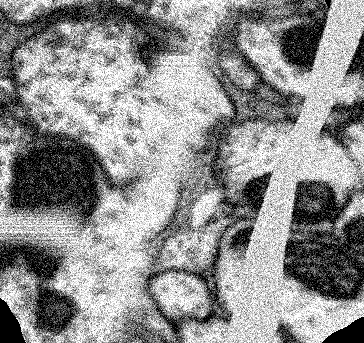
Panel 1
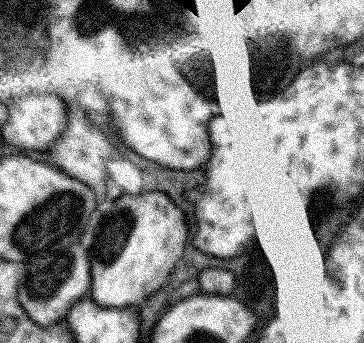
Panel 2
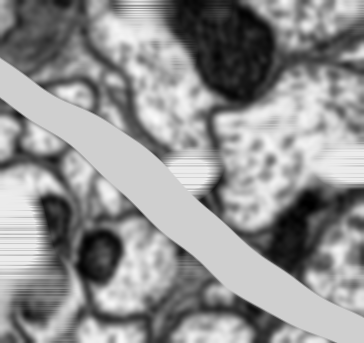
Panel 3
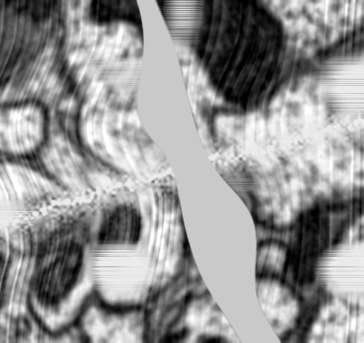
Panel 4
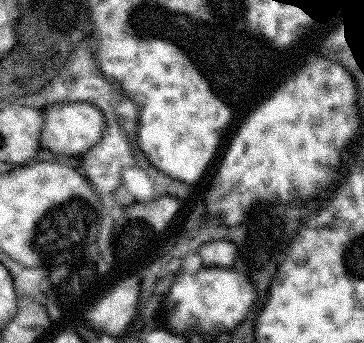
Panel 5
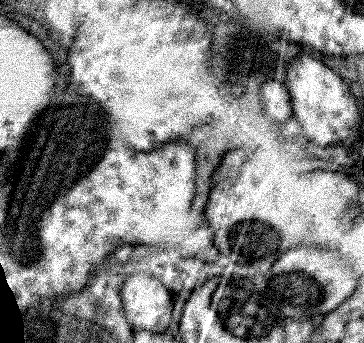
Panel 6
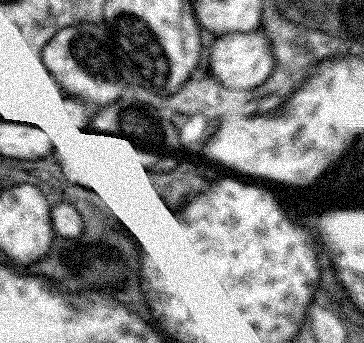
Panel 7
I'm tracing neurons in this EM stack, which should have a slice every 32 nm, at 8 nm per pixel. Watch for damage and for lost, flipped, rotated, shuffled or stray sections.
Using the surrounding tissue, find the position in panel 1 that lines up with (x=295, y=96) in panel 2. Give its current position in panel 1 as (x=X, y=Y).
(x=73, y=124)

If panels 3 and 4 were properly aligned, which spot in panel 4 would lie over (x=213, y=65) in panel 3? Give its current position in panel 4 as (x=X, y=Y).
(x=221, y=65)

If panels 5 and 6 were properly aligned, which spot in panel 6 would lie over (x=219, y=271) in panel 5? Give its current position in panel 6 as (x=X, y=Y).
(x=295, y=100)

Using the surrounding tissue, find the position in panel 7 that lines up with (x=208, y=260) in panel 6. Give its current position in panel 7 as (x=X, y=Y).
(x=176, y=112)

